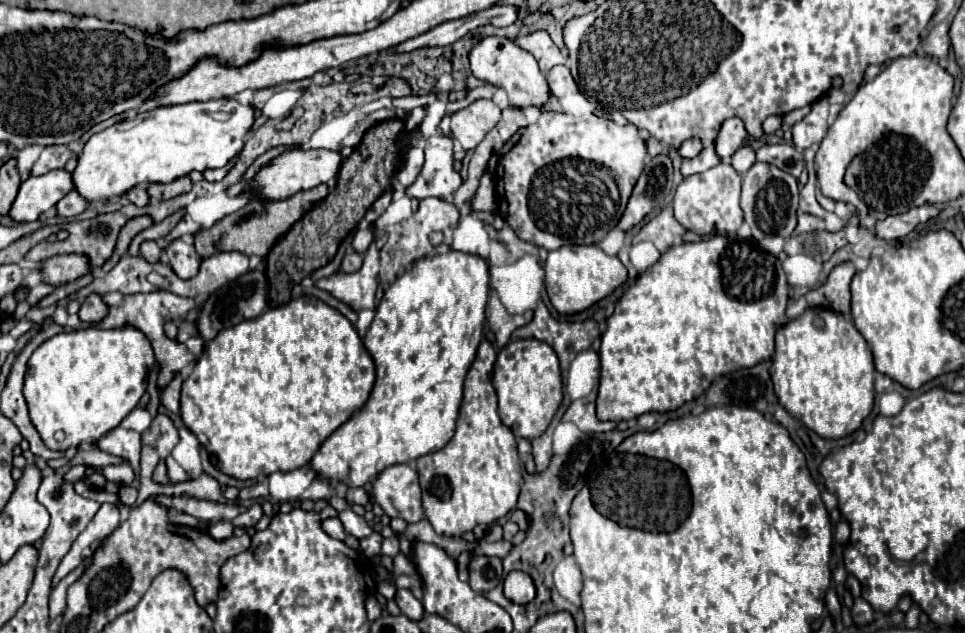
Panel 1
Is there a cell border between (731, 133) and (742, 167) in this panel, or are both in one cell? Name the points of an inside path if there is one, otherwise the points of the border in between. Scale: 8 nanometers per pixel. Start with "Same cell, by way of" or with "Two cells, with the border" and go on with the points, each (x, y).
Two cells, with the border (731, 164), (732, 155), (734, 155), (734, 153), (740, 147), (743, 147), (748, 142)

